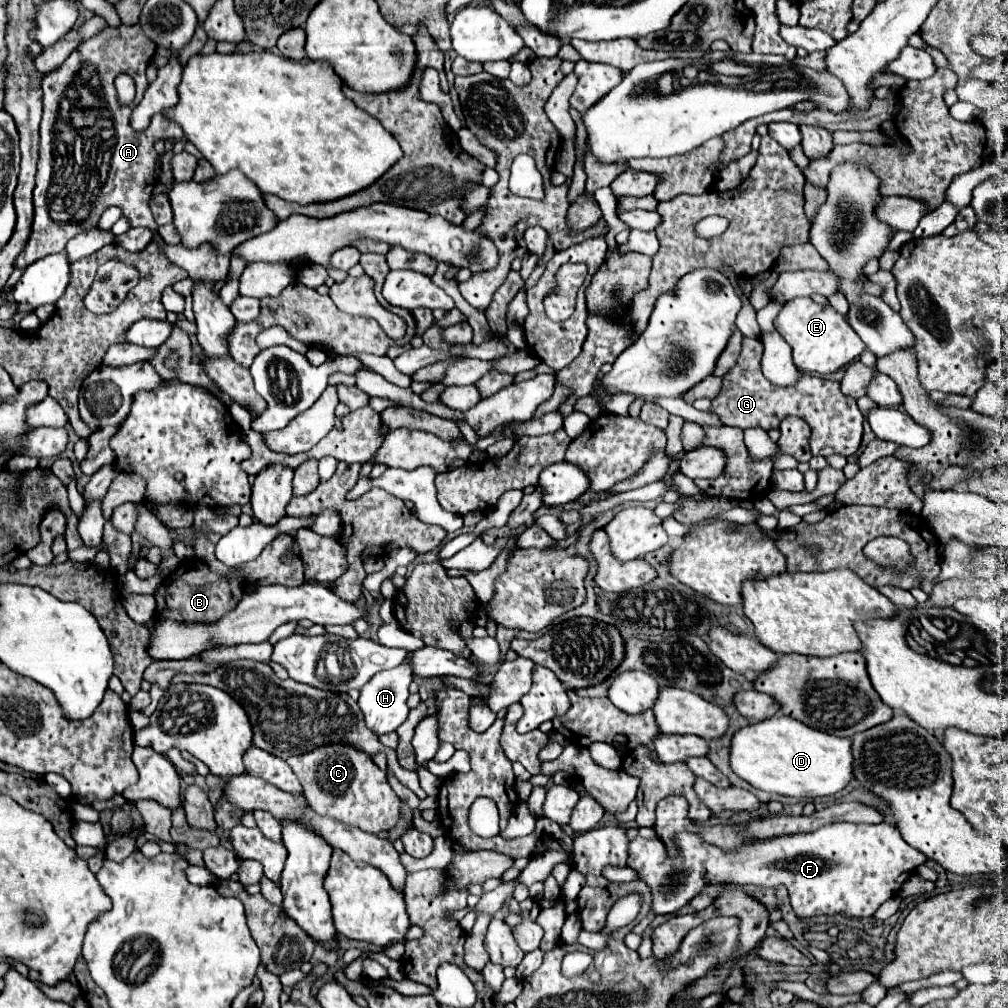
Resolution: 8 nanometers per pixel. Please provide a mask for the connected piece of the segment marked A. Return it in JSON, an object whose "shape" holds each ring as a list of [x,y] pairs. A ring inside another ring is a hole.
{"shape":[[[120,24],[118,28],[106,26],[96,36],[84,40],[82,46],[78,46],[78,50],[74,50],[74,54],[70,54],[70,58],[60,68],[44,76],[42,80],[44,118],[40,124],[42,140],[40,140],[40,160],[34,188],[34,224],[30,240],[16,260],[18,268],[26,268],[28,264],[44,256],[62,252],[70,238],[74,238],[80,232],[90,232],[92,228],[96,228],[102,212],[108,206],[120,206],[122,214],[130,218],[132,226],[148,226],[152,232],[156,232],[158,226],[148,208],[150,192],[154,188],[154,162],[158,158],[154,150],[154,140],[166,136],[182,140],[184,134],[174,122],[168,122],[164,116],[154,116],[150,120],[150,126],[142,132],[136,132],[128,122],[134,106],[142,100],[144,90],[148,88],[144,72],[154,52],[156,44],[150,38],[146,38],[140,24]],[[120,72],[130,74],[136,82],[136,98],[128,106],[120,106],[116,100],[114,78]]]}

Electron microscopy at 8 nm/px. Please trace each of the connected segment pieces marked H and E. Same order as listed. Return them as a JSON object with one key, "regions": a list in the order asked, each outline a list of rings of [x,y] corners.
{"regions":[[[[404,662],[402,666],[396,666],[392,670],[384,670],[374,674],[374,678],[370,678],[370,682],[364,684],[364,688],[360,690],[360,698],[358,698],[358,706],[364,714],[366,726],[376,732],[376,734],[386,734],[396,730],[406,718],[408,718],[408,686],[412,682],[412,670],[408,666],[408,662]]],[[[794,298],[786,302],[778,318],[774,320],[776,330],[792,348],[794,366],[802,372],[820,372],[830,374],[838,368],[850,364],[864,352],[864,342],[850,330],[846,318],[838,314],[832,306],[820,306],[810,298]]]]}

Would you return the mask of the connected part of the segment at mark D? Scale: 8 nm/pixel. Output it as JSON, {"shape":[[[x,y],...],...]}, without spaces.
{"shape":[[[776,714],[774,718],[744,726],[742,730],[734,732],[730,740],[730,768],[746,780],[750,786],[764,790],[764,792],[776,792],[784,796],[794,798],[818,798],[818,796],[832,796],[840,792],[850,780],[852,780],[852,754],[850,754],[850,738],[838,738],[824,732],[818,732],[798,720],[792,720],[790,716]]]}

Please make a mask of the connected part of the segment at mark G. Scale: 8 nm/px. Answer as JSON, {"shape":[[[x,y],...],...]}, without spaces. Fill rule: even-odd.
{"shape":[[[744,338],[742,354],[736,366],[724,376],[722,390],[712,400],[712,412],[716,412],[726,426],[736,426],[736,428],[758,426],[762,430],[770,430],[776,428],[780,420],[786,416],[800,416],[812,428],[810,448],[814,456],[840,454],[848,458],[858,452],[864,434],[862,430],[864,416],[858,410],[856,400],[842,394],[840,382],[804,374],[794,386],[788,388],[772,386],[760,372],[760,358],[762,358],[762,342],[758,338]]]}

